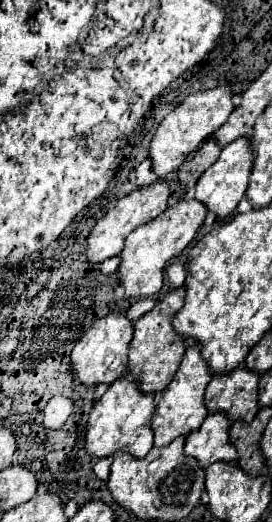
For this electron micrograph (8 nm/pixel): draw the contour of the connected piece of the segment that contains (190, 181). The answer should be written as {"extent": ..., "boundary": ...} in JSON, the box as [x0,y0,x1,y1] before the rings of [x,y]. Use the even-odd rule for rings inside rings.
{"extent":[178,138,222,198],"boundary":[[[208,138],[192,154],[188,154],[184,164],[180,164],[178,180],[180,180],[182,188],[184,188],[184,198],[192,198],[198,176],[220,156],[220,150],[222,148],[212,138]]]}

